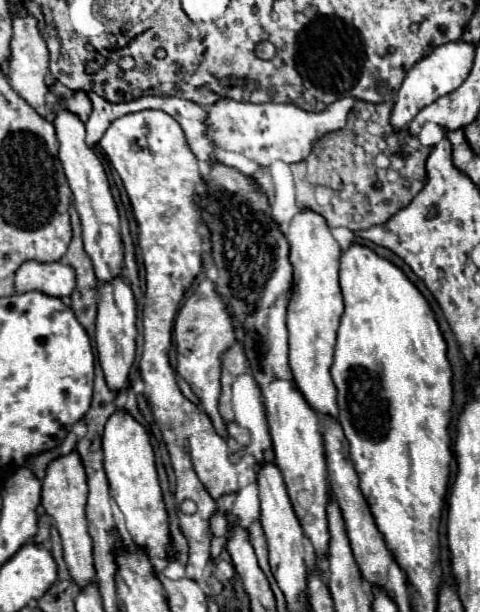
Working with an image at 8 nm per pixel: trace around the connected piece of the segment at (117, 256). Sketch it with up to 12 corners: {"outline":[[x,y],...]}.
{"outline":[[57,109],[85,253],[97,281],[123,273],[119,213],[85,125]]}

